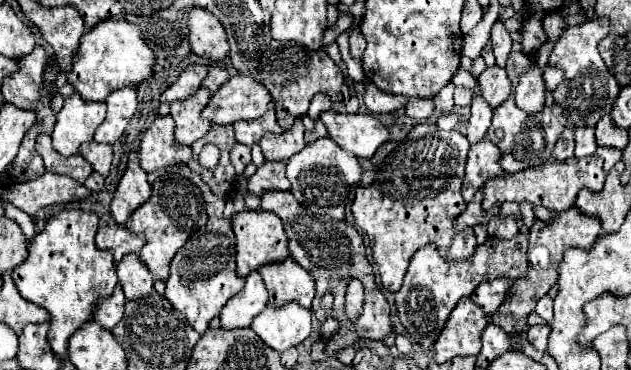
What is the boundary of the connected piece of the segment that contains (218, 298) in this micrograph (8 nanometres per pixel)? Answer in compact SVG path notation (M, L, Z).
M210 218L206 226L194 232L180 248L180 252L176 252L176 256L172 258L170 276L166 280L166 298L172 302L176 310L180 310L186 316L188 324L200 334L208 330L210 320L218 316L222 304L244 288L244 278L236 274L234 246L236 240L230 220Z

